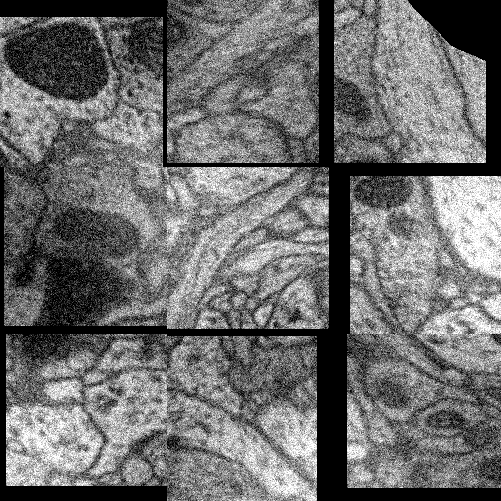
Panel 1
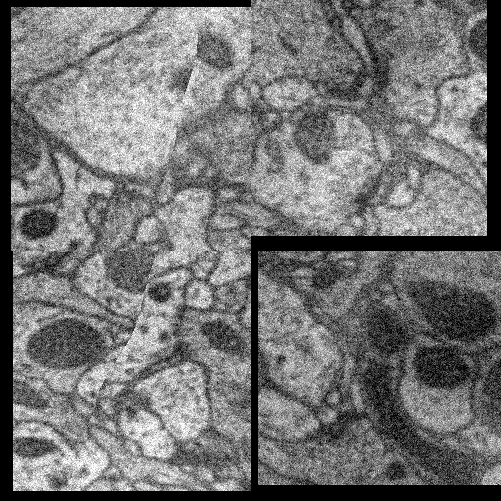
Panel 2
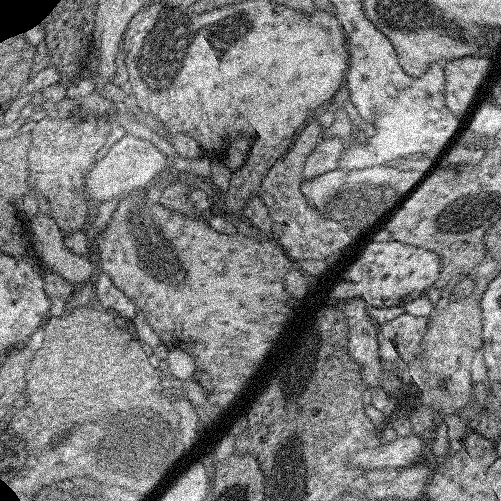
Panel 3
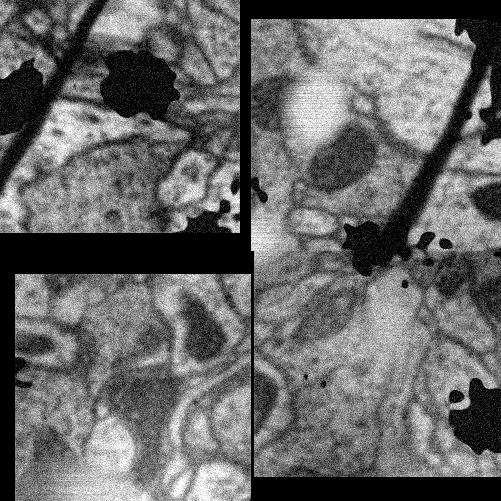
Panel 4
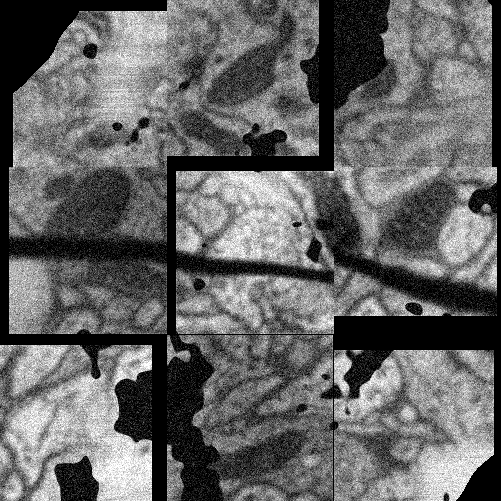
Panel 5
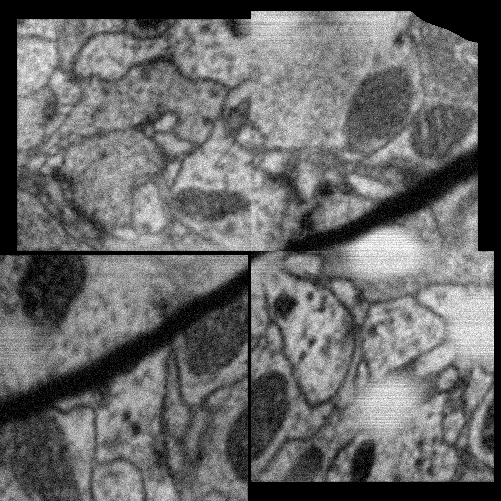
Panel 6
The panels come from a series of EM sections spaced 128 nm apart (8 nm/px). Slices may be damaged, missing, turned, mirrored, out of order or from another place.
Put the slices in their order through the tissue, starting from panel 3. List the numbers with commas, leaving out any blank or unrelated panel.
3, 6, 2, 1, 4, 5

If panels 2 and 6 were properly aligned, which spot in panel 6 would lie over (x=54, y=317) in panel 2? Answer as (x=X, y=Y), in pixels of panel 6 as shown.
(x=220, y=445)

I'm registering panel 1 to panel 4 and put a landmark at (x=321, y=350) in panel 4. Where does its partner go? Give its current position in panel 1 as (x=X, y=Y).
(x=137, y=73)

